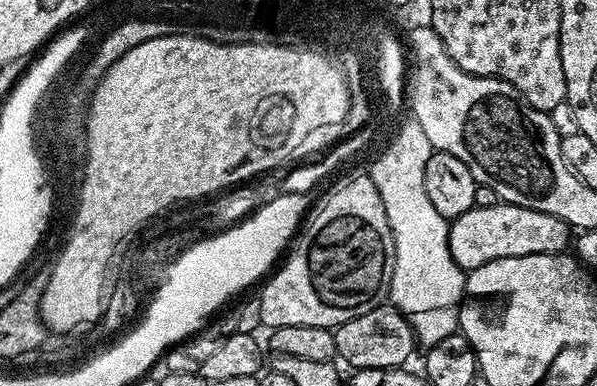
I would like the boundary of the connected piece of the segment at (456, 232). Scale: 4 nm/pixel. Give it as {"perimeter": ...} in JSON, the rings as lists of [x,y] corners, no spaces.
{"perimeter":[[[493,202],[487,207],[475,205],[450,223],[448,245],[461,271],[469,273],[480,269],[480,265],[488,265],[504,257],[557,255],[565,252],[569,243],[571,246],[572,228],[560,217],[540,213],[536,209],[524,209],[520,205]]]}

